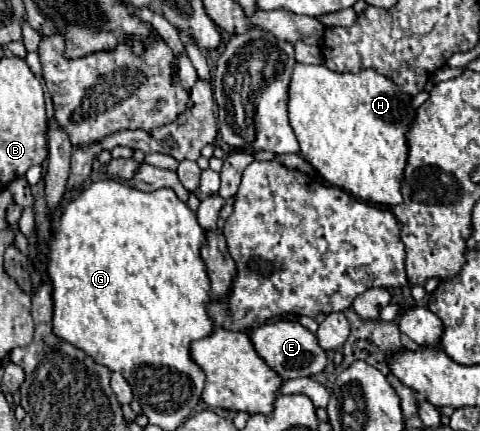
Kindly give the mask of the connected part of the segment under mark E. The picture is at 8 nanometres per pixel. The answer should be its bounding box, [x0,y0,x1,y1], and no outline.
[251,321,327,379]

